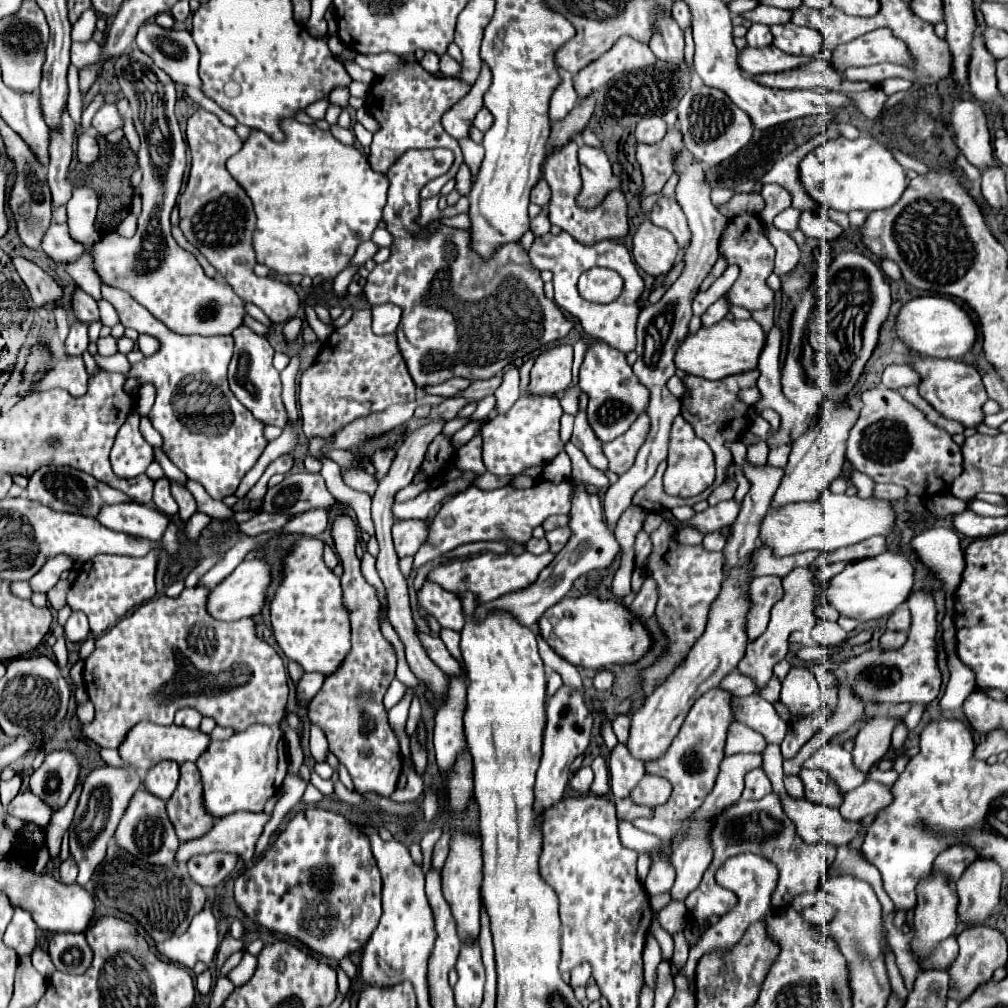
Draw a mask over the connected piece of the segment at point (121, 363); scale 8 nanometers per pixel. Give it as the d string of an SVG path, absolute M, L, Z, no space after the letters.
M117 353L113 357L99 357L99 355L95 355L95 359L97 359L99 367L105 369L105 371L115 371L115 373L127 375L129 369L131 369L131 363L127 361L127 357L123 353Z

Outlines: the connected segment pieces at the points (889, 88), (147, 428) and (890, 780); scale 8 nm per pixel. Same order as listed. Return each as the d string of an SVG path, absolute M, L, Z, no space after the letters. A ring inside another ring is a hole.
M889 79L889 81L885 81L885 83L881 85L881 89L885 91L885 95L893 95L893 93L899 93L899 91L907 91L907 89L911 89L911 85L913 85L913 83L903 81L903 79Z
M143 415L141 417L141 425L139 425L139 429L141 429L141 434L144 439L152 446L152 447L161 447L163 444L163 440L158 431L153 429L153 425L151 425L151 421Z
M891 769L891 771L873 771L869 773L869 779L875 779L875 781L881 781L883 785L893 785L897 781L897 771Z

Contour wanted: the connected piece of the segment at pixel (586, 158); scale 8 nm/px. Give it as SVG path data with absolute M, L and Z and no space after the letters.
M581 147L579 149L579 165L583 177L583 189L577 195L577 205L595 209L601 201L605 201L607 193L621 189L621 179L613 175L611 163L601 149Z

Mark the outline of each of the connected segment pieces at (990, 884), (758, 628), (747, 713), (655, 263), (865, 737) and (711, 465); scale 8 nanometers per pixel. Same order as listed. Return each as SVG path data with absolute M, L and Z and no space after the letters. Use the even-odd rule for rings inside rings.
M979 857L955 883L963 921L985 921L997 907L1003 869L989 857Z
M757 577L749 585L749 641L755 641L765 633L769 623L769 611L775 601L783 597L779 577Z
M757 693L749 697L733 697L731 707L733 707L733 715L741 723L761 733L765 741L779 745L785 739L787 723L777 715L775 707Z
M643 221L633 237L633 259L653 277L665 275L673 269L677 251L675 237L669 231L655 227L651 221Z
M877 715L859 729L853 749L853 763L857 769L867 773L871 765L885 757L891 745L891 733L897 723L901 723L901 719L891 715Z
M677 415L673 421L671 437L669 437L669 457L667 457L667 471L665 471L665 491L677 497L695 497L711 487L715 481L715 461L713 451L705 441L701 441L693 427Z

